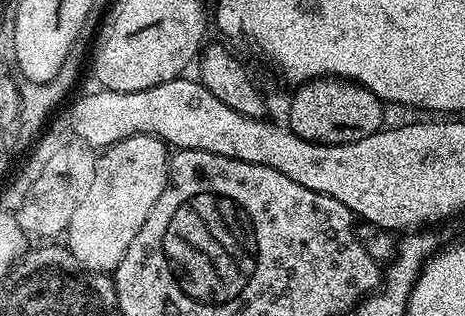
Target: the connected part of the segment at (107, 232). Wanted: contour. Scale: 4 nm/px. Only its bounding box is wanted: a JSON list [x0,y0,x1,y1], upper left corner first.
[67,135,170,273]

